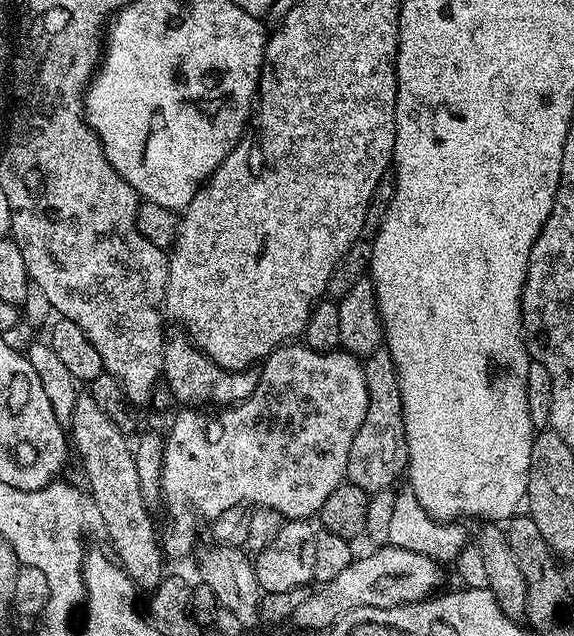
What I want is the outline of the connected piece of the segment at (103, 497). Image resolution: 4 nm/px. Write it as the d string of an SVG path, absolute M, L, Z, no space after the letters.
M91 392L77 393L70 423L70 440L75 451L77 448L80 452L80 462L88 477L87 493L91 494L94 504L98 504L103 533L108 533L112 541L111 553L118 559L120 569L137 591L153 592L166 577L166 559L158 541L158 530L156 534L152 518L148 515L149 503L142 498L135 468L134 446L130 440L128 443L128 437L125 431L118 428L118 424L114 424L114 420L110 420L110 416L106 416L106 412L102 412Z

